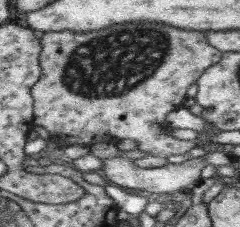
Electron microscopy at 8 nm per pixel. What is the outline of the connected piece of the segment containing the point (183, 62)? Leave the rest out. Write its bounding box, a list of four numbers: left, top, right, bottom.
[31,23,223,158]

